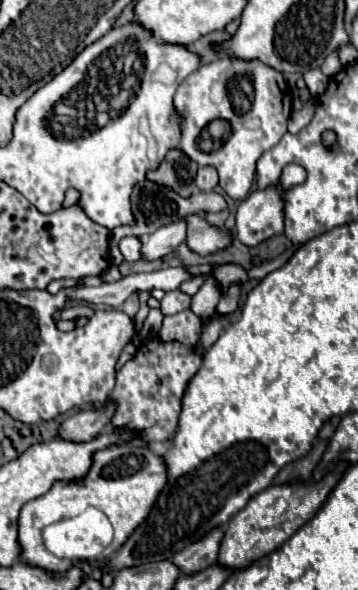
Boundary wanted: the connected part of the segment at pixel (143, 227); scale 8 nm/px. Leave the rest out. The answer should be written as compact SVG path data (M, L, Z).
M146 178L144 182L138 182L134 186L134 192L132 192L132 214L134 214L136 224L132 224L132 226L118 226L110 234L110 258L112 258L112 264L120 266L124 262L124 256L118 250L118 242L124 236L144 238L144 236L152 234L154 230L158 230L166 222L174 222L178 218L184 218L188 214L198 214L198 212L220 212L224 208L226 208L226 202L224 202L224 198L218 192L194 192L190 198L182 198L172 188L162 186L162 184L152 182L152 180Z

